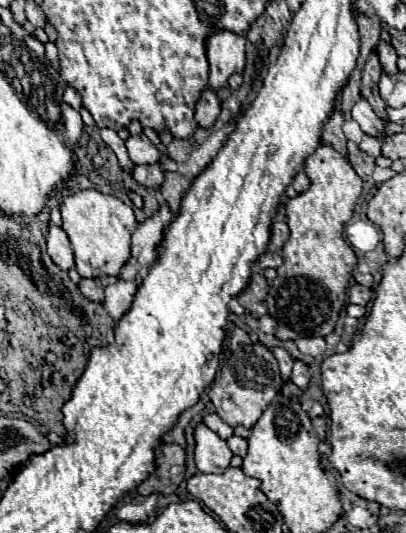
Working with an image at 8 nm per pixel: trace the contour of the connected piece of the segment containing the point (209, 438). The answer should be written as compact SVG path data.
M204 423L196 427L194 439L194 461L202 473L222 473L230 465L232 451L228 449L226 441L210 431Z

